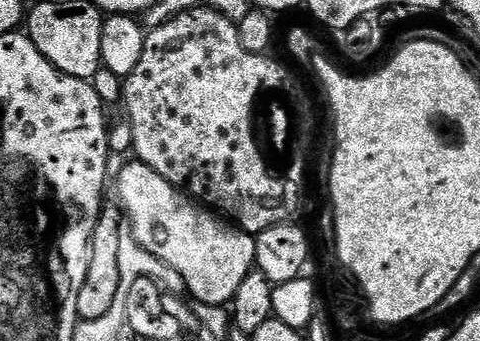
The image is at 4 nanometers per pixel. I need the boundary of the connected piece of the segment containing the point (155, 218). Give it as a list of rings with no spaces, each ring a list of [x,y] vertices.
[[[133,159],[125,163],[115,179],[121,205],[129,216],[128,228],[138,243],[168,269],[181,276],[184,288],[201,305],[225,307],[239,289],[239,283],[255,269],[255,237],[226,223],[208,208],[186,197],[151,167]]]

